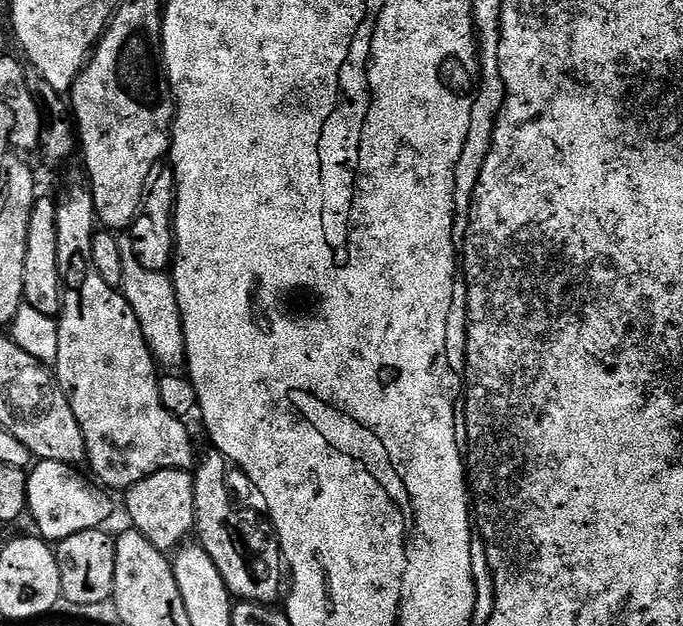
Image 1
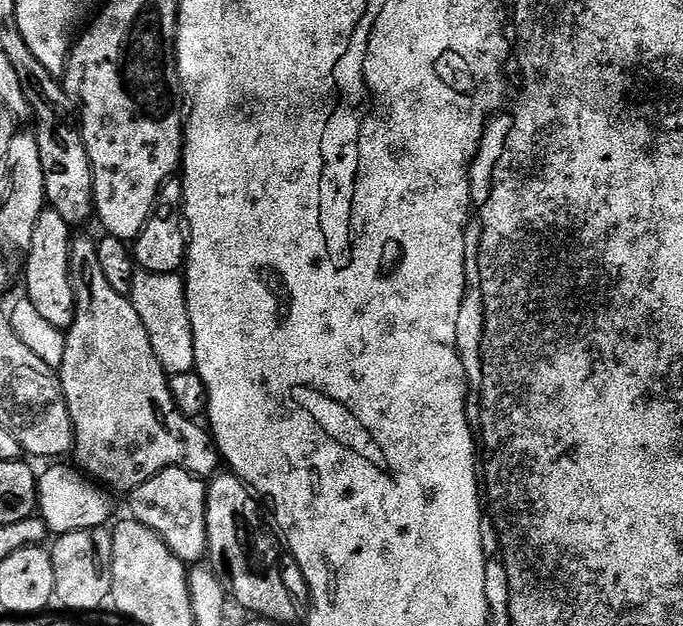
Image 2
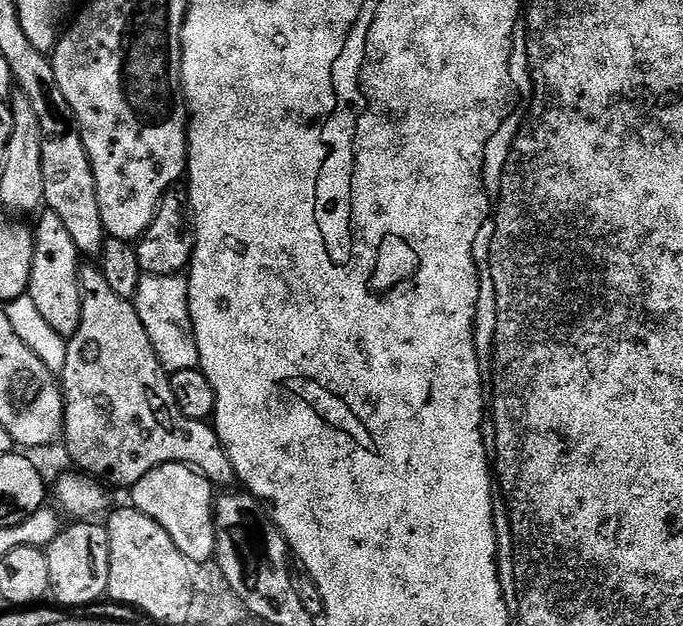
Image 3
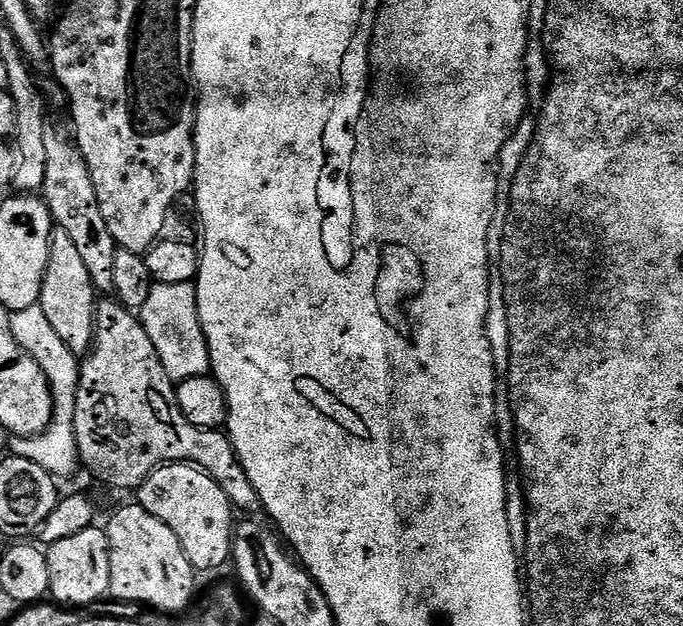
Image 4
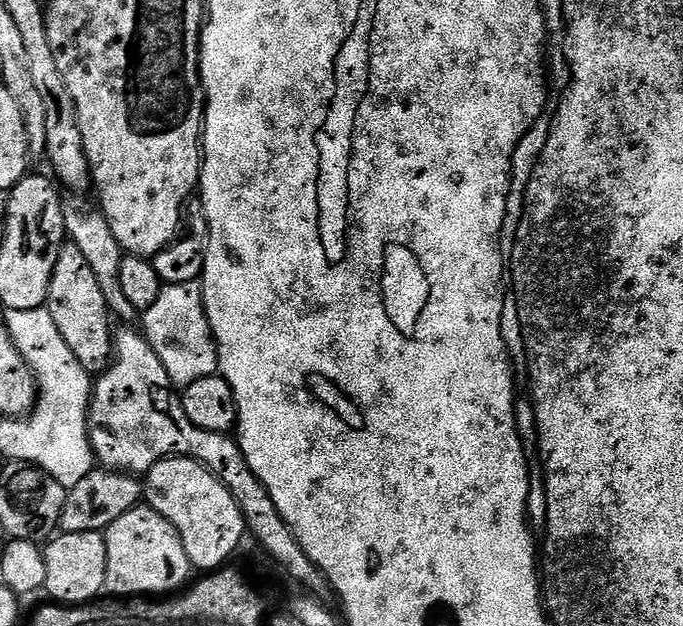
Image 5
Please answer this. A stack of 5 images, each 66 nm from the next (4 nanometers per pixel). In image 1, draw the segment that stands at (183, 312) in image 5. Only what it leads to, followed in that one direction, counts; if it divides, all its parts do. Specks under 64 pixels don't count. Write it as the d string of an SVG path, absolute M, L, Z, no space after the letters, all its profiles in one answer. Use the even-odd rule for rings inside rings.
M118 239L118 250L122 250L122 282L119 291L123 292L126 302L130 302L130 310L134 310L134 318L138 318L138 326L142 326L142 334L146 338L146 346L156 360L157 365L168 370L185 363L186 338L182 330L182 316L178 310L178 298L172 285L172 277L168 272L146 270L136 260L129 241Z

